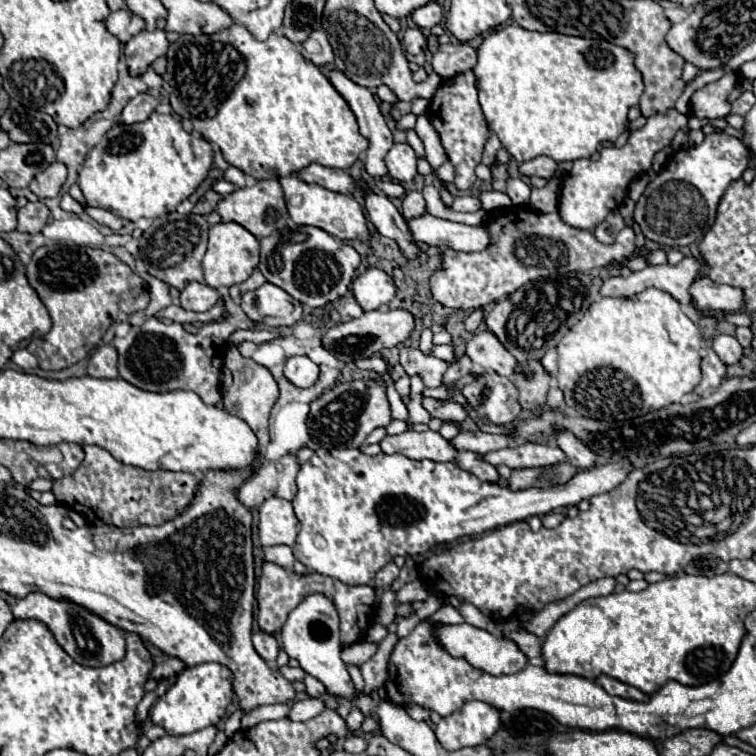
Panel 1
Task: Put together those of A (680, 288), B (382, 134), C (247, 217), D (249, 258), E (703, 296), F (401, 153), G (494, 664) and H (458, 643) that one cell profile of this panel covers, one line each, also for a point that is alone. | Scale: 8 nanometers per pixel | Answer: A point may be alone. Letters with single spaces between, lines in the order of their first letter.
A
B
C
D
E
F
G H

